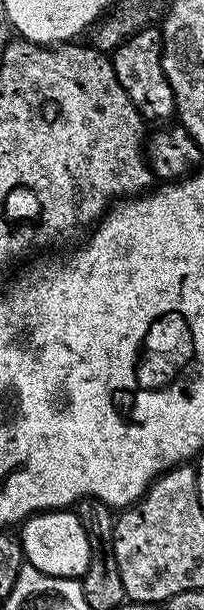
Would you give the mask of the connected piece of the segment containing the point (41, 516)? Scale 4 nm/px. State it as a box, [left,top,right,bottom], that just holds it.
[19,509,91,581]

